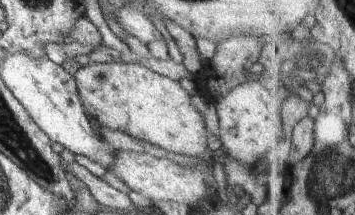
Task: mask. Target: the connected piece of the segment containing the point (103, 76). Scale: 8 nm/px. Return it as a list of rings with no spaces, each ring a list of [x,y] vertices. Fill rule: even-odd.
[[[123,61],[97,64],[90,62],[75,72],[74,79],[84,109],[94,124],[121,130],[129,136],[146,140],[180,155],[193,155],[205,159],[211,153],[207,144],[207,127],[204,118],[191,104],[190,94],[180,85],[179,81],[161,76],[145,64]]]

